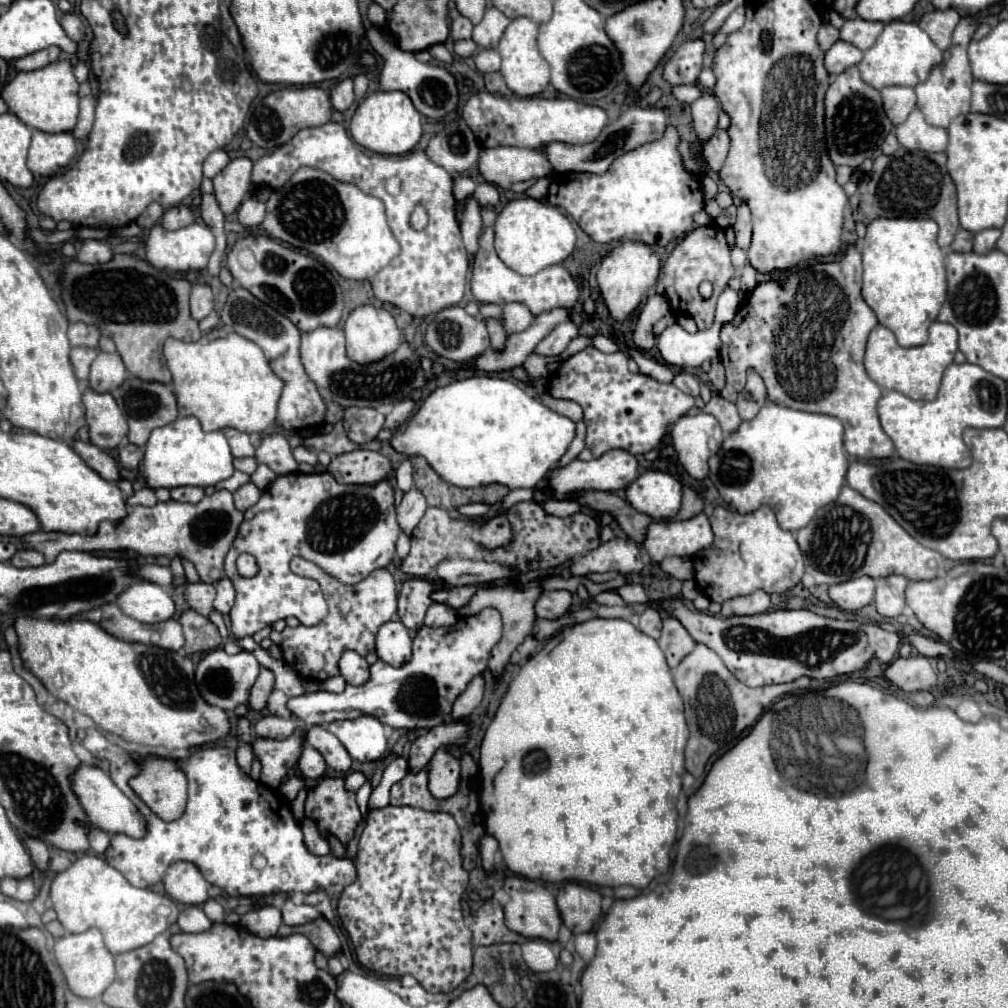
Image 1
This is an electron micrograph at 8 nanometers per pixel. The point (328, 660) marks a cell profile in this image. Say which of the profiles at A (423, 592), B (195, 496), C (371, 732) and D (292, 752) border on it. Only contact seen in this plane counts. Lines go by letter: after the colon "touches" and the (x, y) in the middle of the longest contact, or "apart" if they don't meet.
A: touches (397, 601)
B: apart
C: apart
D: apart

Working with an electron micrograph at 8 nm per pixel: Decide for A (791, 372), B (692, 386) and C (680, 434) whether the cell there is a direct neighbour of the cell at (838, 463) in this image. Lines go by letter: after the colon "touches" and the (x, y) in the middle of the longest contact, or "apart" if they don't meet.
A: touches (809, 411)
B: apart
C: touches (713, 455)

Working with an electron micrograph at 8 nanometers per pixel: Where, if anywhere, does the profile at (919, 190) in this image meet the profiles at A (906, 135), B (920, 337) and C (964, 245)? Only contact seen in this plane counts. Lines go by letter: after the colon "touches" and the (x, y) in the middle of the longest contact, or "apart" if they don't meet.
A: touches (922, 151)
B: touches (915, 217)
C: touches (953, 238)

